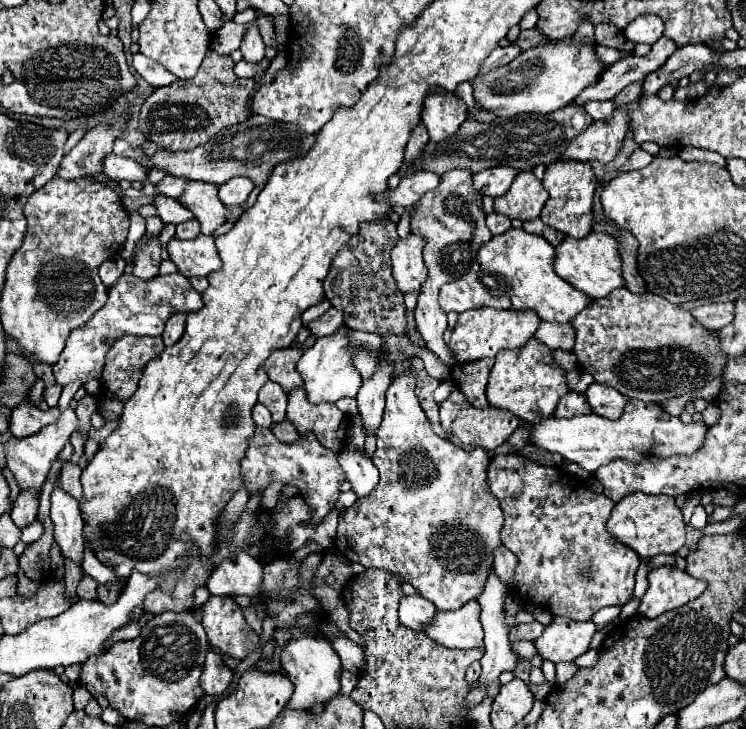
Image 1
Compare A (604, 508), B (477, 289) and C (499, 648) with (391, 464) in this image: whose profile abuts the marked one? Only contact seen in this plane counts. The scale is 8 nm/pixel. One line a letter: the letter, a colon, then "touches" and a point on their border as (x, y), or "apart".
A: touches (497, 502)
B: apart
C: touches (482, 584)

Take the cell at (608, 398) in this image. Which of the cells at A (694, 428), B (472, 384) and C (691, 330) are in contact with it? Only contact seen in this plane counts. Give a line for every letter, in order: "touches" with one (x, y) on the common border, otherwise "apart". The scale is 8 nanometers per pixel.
A: touches (610, 418)
B: apart
C: touches (613, 388)

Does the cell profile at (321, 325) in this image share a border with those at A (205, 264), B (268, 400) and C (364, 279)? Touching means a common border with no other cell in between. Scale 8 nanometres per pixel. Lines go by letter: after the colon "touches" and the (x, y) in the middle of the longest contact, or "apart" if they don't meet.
A: apart
B: apart
C: touches (341, 312)

